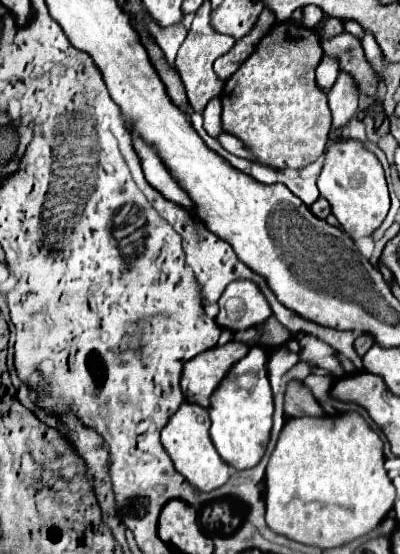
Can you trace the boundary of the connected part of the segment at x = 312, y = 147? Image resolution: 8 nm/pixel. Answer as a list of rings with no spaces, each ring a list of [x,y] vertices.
[[[292,20],[278,22],[256,44],[254,52],[246,58],[246,62],[224,82],[224,92],[220,94],[220,102],[224,108],[222,130],[236,136],[254,154],[256,162],[276,170],[300,170],[318,160],[318,156],[322,156],[332,126],[328,96],[324,90],[318,88],[314,78],[316,66],[320,64],[322,56],[322,40],[314,30],[308,30],[306,26]]]

